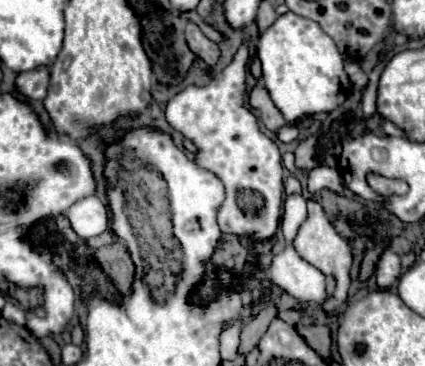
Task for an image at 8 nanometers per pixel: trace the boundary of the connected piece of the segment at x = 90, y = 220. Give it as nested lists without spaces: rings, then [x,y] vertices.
[[[96,196],[84,198],[78,204],[70,206],[70,210],[68,210],[66,216],[68,216],[74,232],[80,238],[94,238],[94,236],[106,232],[108,226],[110,226],[108,208]]]

